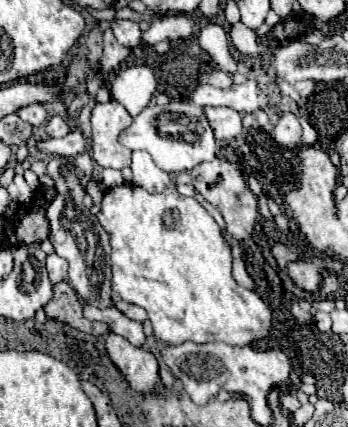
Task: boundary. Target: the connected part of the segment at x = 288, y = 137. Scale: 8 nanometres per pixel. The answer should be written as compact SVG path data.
M288 112L284 114L278 124L272 130L272 138L286 150L292 150L294 154L298 152L298 148L302 146L302 126L298 122L298 118Z

